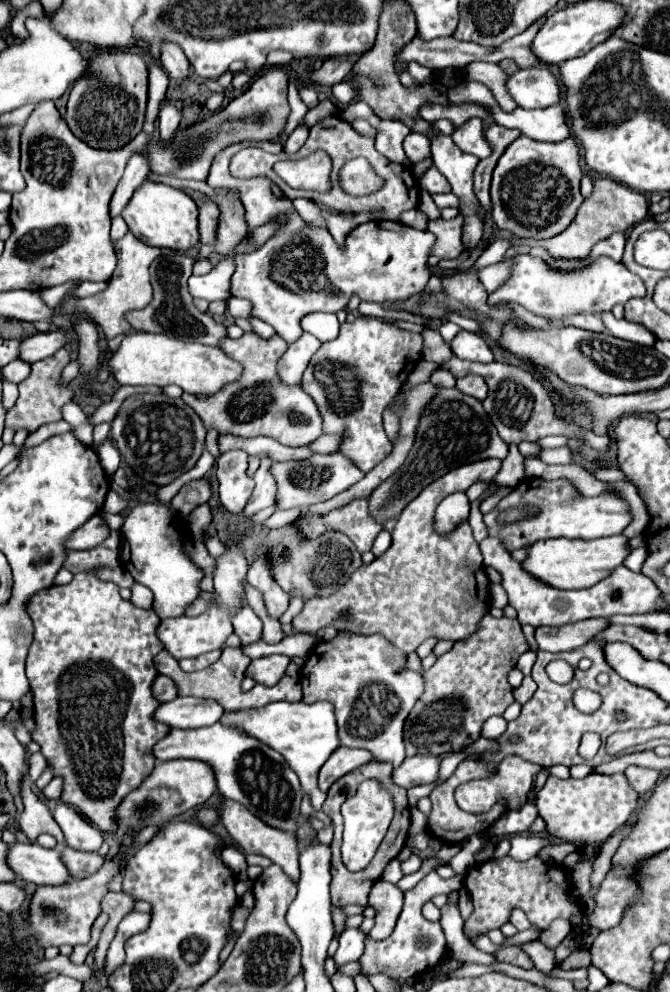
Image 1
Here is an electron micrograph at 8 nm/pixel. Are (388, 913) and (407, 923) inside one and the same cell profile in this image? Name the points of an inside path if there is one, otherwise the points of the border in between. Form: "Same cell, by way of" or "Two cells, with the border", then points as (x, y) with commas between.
Two cells, with the border (369, 935), (374, 940), (385, 940), (392, 934), (403, 908), (405, 893)

